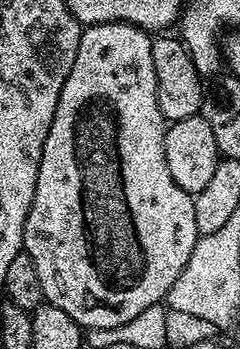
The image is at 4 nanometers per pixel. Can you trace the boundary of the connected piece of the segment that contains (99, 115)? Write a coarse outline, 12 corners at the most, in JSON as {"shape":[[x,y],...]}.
{"shape":[[88,25],[23,251],[85,330],[162,303],[199,237],[150,33]]}

